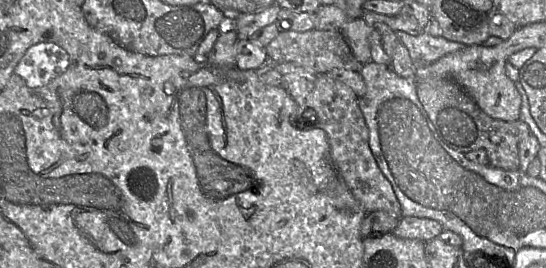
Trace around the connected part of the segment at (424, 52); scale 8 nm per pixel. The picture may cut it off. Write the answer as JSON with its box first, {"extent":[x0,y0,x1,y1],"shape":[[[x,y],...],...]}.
{"extent":[395,31,466,67],"shape":[[[396,31],[395,33],[399,41],[408,49],[411,60],[416,67],[431,64],[449,53],[466,47],[462,43],[447,40],[442,36],[432,36],[427,32],[418,36],[402,31]]]}

